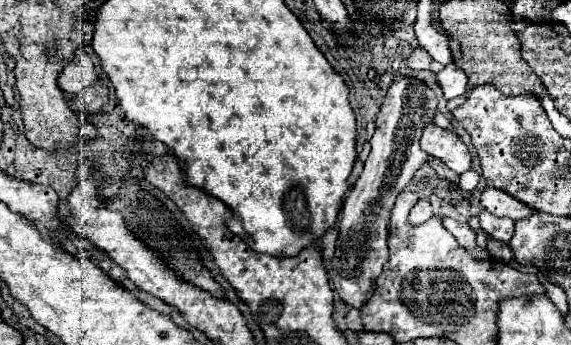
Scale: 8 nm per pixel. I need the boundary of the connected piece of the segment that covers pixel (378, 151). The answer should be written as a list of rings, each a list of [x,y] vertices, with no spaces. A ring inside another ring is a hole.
[[[400,77],[384,97],[376,121],[376,133],[370,139],[372,151],[358,181],[344,197],[342,217],[338,221],[336,255],[330,263],[334,289],[350,307],[360,309],[370,297],[366,293],[372,293],[376,287],[376,277],[382,273],[388,259],[386,227],[390,223],[390,209],[394,207],[396,195],[408,185],[418,167],[428,161],[428,155],[420,149],[420,135],[422,129],[432,123],[436,107],[438,99],[434,97],[434,91],[422,81],[408,77]]]

